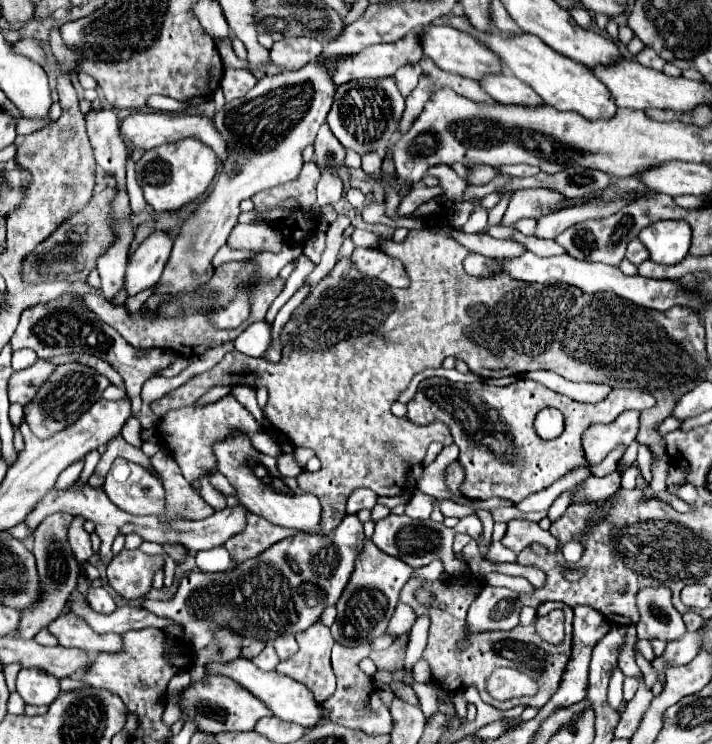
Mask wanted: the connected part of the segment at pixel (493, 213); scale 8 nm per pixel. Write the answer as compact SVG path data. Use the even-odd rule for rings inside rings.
M504 196L504 198L488 212L488 224L490 224L490 226L496 226L496 224L502 220L502 216L504 216L504 212L506 212L506 208L508 208L508 202L510 202L510 198Z

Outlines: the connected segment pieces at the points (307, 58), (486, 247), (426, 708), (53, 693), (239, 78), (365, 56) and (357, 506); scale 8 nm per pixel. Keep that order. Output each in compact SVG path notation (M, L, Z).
M288 38L280 40L270 50L270 62L282 70L298 70L318 58L322 52L322 44L314 38Z
M450 230L448 236L458 240L464 248L470 252L478 252L482 256L490 258L510 258L510 256L520 256L524 252L524 246L512 240L496 240L490 236L474 236L474 234L464 234L458 230Z
M414 682L412 688L414 688L416 694L418 694L420 708L422 708L422 712L424 712L426 718L430 718L434 712L438 712L438 692L434 692L434 686Z
M22 668L16 680L16 688L26 704L52 704L54 698L58 698L60 680L48 672L42 672L40 668Z
M224 64L222 70L222 90L224 90L224 98L226 102L234 100L234 98L242 98L250 88L254 88L256 84L256 76L252 76L248 70L232 70L230 66Z
M418 30L408 32L402 40L390 44L376 44L364 52L342 58L334 68L334 82L346 84L360 78L386 78L404 64L416 64L422 58L422 48L418 48Z
M354 490L348 496L348 514L356 514L362 508L372 510L376 506L376 500L378 500L378 496L370 490Z

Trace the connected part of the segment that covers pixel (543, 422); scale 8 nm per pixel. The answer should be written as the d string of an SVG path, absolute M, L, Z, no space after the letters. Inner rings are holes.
M544 408L534 420L534 430L542 440L554 440L564 432L564 418L554 408Z

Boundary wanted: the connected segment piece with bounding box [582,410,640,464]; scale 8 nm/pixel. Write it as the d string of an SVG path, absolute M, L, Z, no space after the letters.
M638 410L625 411L612 424L593 424L582 436L582 448L586 452L588 462L598 464L604 456L618 446L628 446L640 426L640 412Z

